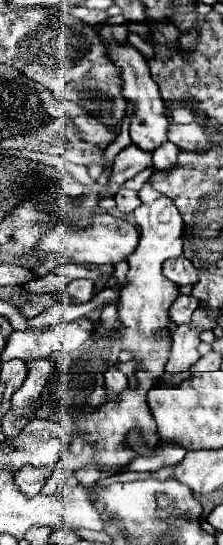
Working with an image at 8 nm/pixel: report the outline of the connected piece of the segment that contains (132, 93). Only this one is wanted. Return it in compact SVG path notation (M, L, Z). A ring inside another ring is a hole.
M102 38L102 44L106 46L106 54L112 60L114 66L120 68L120 78L122 78L122 96L130 102L136 104L136 114L130 124L130 138L134 144L138 144L142 150L156 150L160 144L168 140L166 132L170 126L170 120L164 116L164 100L158 92L156 82L150 76L148 64L144 56L132 48L132 46L120 46L116 40L106 40Z

